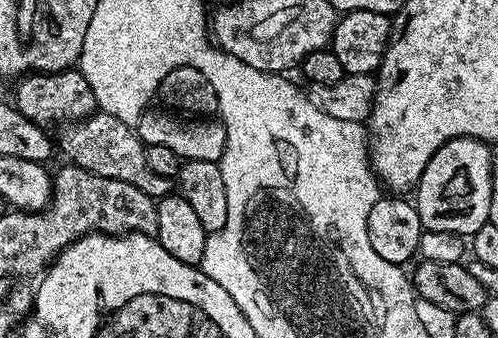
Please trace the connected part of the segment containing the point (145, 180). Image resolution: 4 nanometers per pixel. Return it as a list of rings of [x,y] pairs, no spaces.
[[[102,112],[90,114],[80,122],[72,122],[62,127],[63,135],[57,138],[57,146],[63,149],[68,163],[80,166],[97,176],[109,176],[109,180],[125,180],[125,184],[133,184],[133,188],[141,188],[153,199],[161,199],[172,193],[172,179],[157,176],[145,161],[147,147],[135,133],[117,116],[109,116]]]

